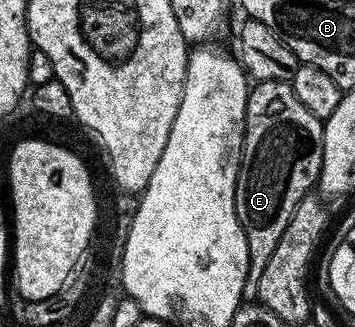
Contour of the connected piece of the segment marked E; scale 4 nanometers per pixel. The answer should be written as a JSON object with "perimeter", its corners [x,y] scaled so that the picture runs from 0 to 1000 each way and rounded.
{"perimeter":[[[718,248],[701,266],[701,281],[693,309],[693,398],[682,407],[682,498],[670,505],[670,560],[659,602],[665,661],[699,734],[704,829],[682,896],[693,917],[724,902],[732,832],[744,832],[744,807],[755,807],[777,746],[789,746],[789,722],[800,722],[800,697],[811,697],[823,648],[834,648],[845,612],[887,578],[913,477],[910,364],[879,355],[879,343],[868,343],[868,330],[856,330],[856,318],[834,306],[834,281],[814,251]]]}

